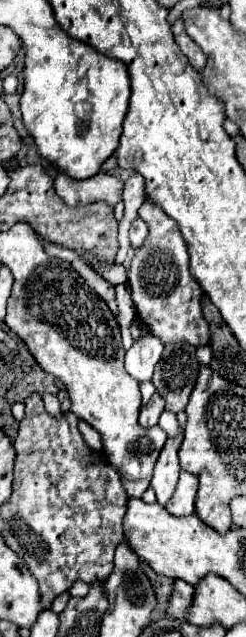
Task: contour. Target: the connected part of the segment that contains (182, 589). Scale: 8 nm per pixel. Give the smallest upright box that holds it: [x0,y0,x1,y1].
[167,579,195,621]

